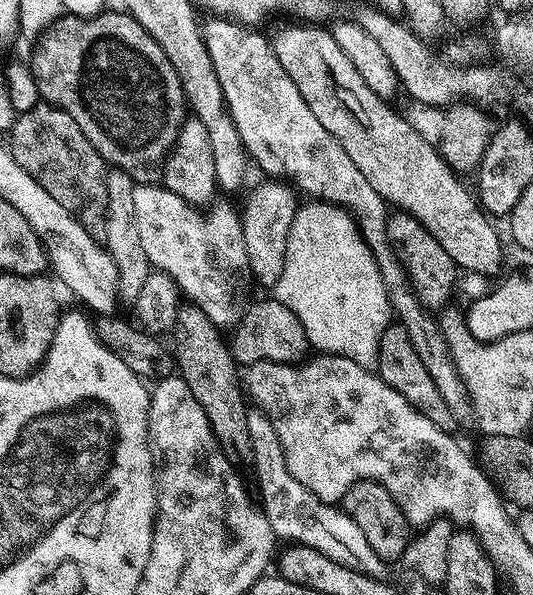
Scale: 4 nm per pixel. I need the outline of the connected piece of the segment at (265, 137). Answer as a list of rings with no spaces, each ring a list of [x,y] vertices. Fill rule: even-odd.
[[[215,16],[210,21],[208,26],[206,23],[202,27],[203,42],[213,60],[223,98],[227,101],[227,113],[230,114],[233,124],[237,124],[237,132],[248,155],[253,159],[259,154],[259,146],[271,146],[271,172],[283,169],[289,176],[287,178],[291,179],[300,191],[307,186],[302,192],[304,195],[334,202],[347,210],[358,222],[359,230],[377,260],[381,280],[387,289],[387,299],[391,301],[398,325],[409,332],[409,340],[413,340],[413,348],[417,348],[421,364],[429,368],[429,376],[433,376],[437,392],[445,396],[445,404],[449,404],[449,408],[454,410],[456,415],[466,415],[469,410],[467,390],[456,374],[438,321],[415,299],[403,269],[388,243],[388,202],[373,189],[369,180],[365,180],[365,175],[357,169],[357,164],[349,160],[349,152],[341,148],[341,144],[333,135],[325,132],[321,120],[317,120],[317,116],[309,112],[309,104],[301,100],[297,84],[293,84],[293,80],[289,80],[289,72],[281,68],[281,60],[277,60],[275,47],[269,38],[258,34],[258,29],[225,18]]]

